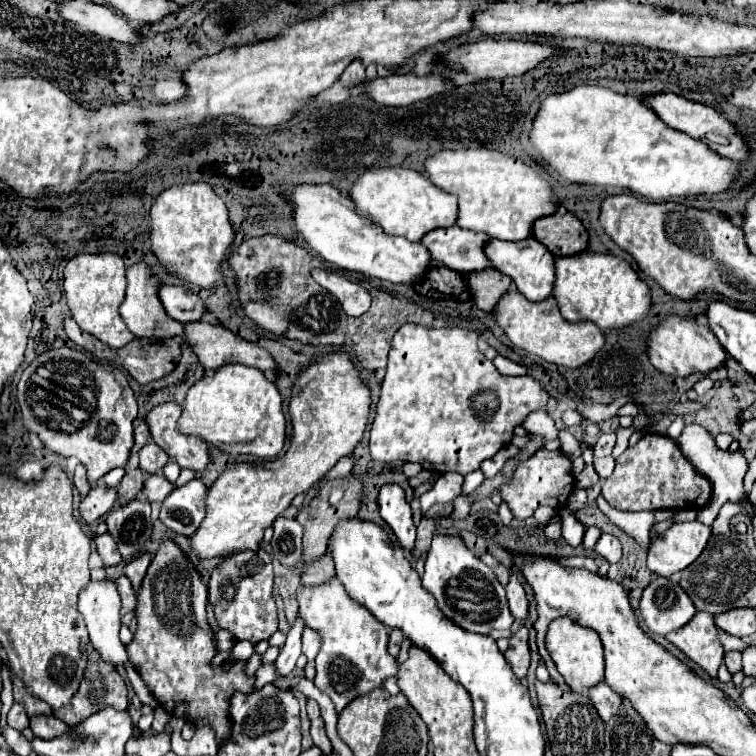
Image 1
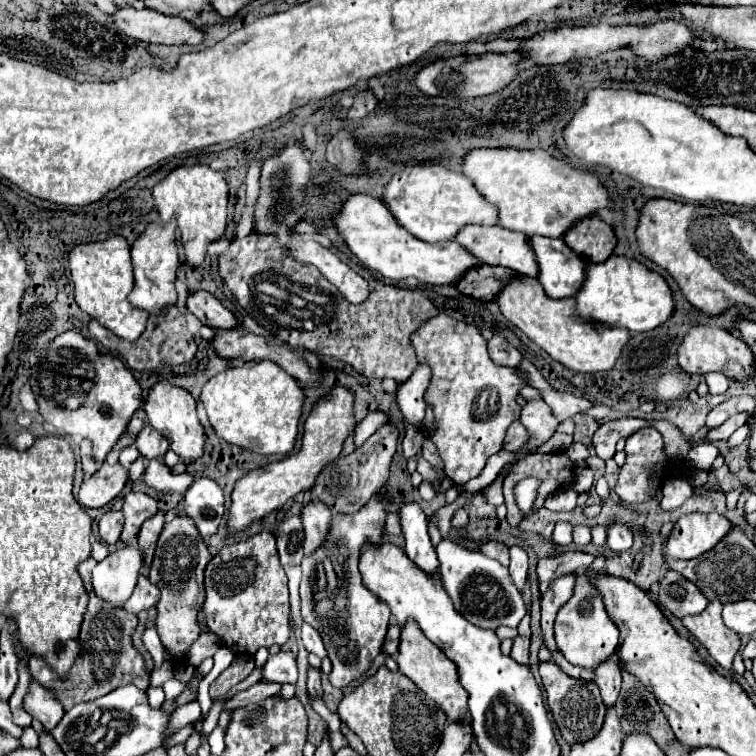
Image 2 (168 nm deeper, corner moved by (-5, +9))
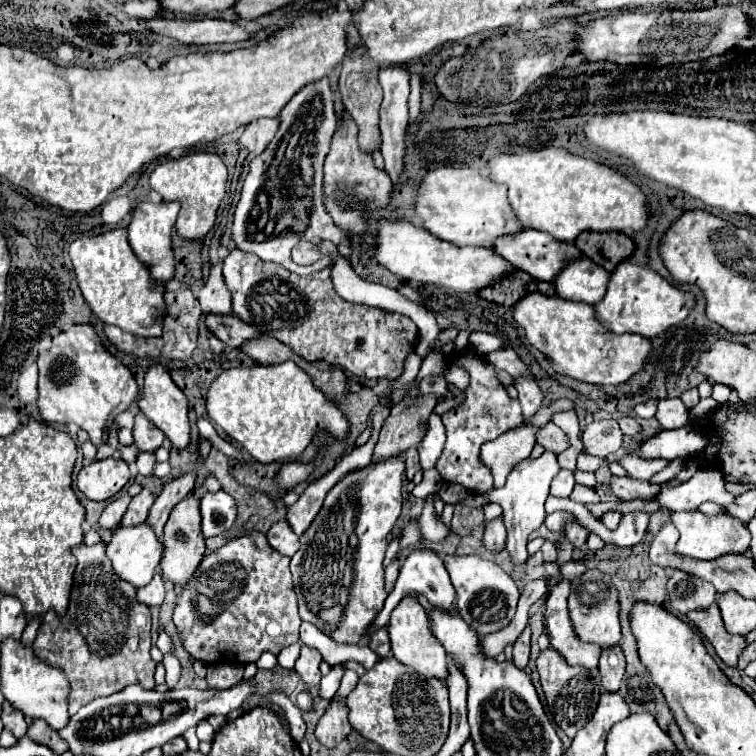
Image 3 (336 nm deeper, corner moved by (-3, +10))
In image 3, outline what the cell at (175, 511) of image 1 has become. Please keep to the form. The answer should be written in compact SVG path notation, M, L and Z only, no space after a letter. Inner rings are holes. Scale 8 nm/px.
M224 490L212 494L204 494L200 498L202 510L202 532L204 536L218 536L228 532L236 522L236 502Z

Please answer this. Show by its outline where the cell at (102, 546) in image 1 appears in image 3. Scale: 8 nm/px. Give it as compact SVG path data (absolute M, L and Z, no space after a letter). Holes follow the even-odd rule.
M122 492L118 498L114 498L114 500L104 508L104 512L102 512L102 516L100 516L100 526L106 528L106 530L114 530L114 528L120 524L122 516L124 516L128 504L130 504L130 500L132 500L132 496L130 496L128 492Z

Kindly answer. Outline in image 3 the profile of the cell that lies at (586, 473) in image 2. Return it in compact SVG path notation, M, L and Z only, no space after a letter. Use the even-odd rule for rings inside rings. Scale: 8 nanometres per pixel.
M576 484L576 486L574 486L570 498L572 498L574 502L580 502L580 504L596 504L596 502L600 502L596 490L592 490L592 488L588 488L588 486L582 486L582 484Z

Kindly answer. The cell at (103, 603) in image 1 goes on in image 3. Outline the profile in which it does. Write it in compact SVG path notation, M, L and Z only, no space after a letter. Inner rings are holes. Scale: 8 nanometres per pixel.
M148 522L138 524L138 526L118 526L112 532L112 538L106 546L106 556L112 560L114 572L118 572L118 576L122 576L122 580L136 584L136 588L140 588L152 580L152 576L156 574L156 568L162 560L162 552L164 552L164 546L156 538L156 534Z

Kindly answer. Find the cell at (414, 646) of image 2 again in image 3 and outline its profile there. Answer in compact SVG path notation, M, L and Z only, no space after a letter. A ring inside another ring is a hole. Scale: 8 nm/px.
M406 594L402 598L402 602L392 610L390 622L388 622L388 634L390 634L390 642L392 642L392 654L398 662L412 666L416 672L424 674L426 678L440 678L444 680L448 676L448 662L446 662L446 650L442 648L442 644L430 634L430 618L426 612L426 606L422 604L422 600L416 594Z

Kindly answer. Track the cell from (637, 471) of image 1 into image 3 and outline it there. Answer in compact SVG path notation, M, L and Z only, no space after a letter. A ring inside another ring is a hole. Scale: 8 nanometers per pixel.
M630 416L618 418L618 424L620 424L620 430L622 430L624 434L640 434L640 426L638 426L638 422L636 422L634 418L630 418Z

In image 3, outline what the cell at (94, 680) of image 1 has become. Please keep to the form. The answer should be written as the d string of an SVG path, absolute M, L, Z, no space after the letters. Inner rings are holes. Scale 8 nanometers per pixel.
M102 540L92 546L82 542L72 548L78 558L78 566L74 572L68 610L64 616L56 616L54 610L48 610L34 640L36 656L46 660L50 666L62 668L70 680L70 716L74 716L84 704L116 694L128 684L140 684L144 690L152 690L156 686L156 662L150 658L150 608L138 602L136 588L126 584L112 570L104 550L106 544Z

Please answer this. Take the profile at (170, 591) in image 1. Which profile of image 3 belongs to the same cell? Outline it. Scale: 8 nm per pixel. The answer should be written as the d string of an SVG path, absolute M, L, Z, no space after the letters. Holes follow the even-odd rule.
M190 494L188 498L180 500L176 508L170 512L170 518L164 526L164 558L160 564L162 578L168 582L174 582L176 586L186 584L190 574L198 568L202 556L204 556L204 534L202 534L202 516L200 516L200 498Z

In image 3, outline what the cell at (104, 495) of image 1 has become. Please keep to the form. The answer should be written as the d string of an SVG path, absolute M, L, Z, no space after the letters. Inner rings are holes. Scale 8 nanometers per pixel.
M122 458L96 460L78 474L78 488L90 500L108 500L130 480L128 464Z

